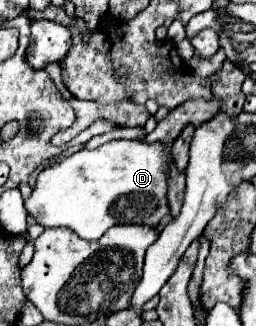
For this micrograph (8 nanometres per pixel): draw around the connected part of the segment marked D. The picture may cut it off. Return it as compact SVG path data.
M116 140L94 150L82 148L68 158L52 162L38 174L24 208L36 224L44 228L64 226L84 240L98 240L116 224L158 226L162 216L168 214L168 160L170 154L158 142Z

